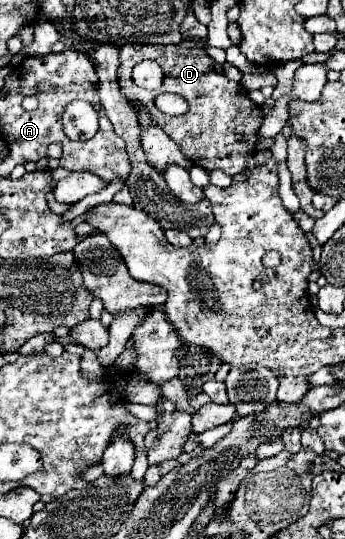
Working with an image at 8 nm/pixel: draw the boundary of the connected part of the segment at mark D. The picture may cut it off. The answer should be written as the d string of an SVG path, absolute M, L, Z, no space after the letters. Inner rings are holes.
M127 43L119 49L120 66L117 71L118 83L122 94L129 103L143 103L151 117L165 129L165 133L179 145L179 149L189 157L197 167L205 171L221 169L227 175L237 175L247 167L247 155L257 143L257 129L263 121L261 109L247 97L247 91L241 83L229 81L225 75L215 71L215 61L199 47L181 47L181 45L141 45ZM143 59L153 59L161 65L165 77L161 93L175 93L189 101L189 111L179 117L161 113L155 107L157 91L145 91L135 85L132 70L135 63Z

